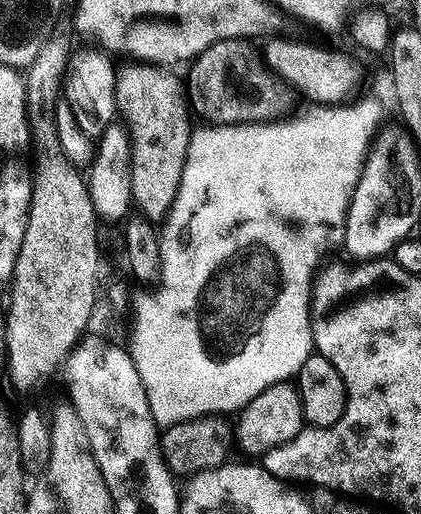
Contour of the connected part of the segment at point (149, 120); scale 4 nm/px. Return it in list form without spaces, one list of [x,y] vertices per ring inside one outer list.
[[[128,65],[116,76],[119,106],[131,121],[132,202],[135,210],[153,225],[168,218],[190,153],[190,115],[181,94],[182,79],[164,71],[167,70],[152,65]]]

